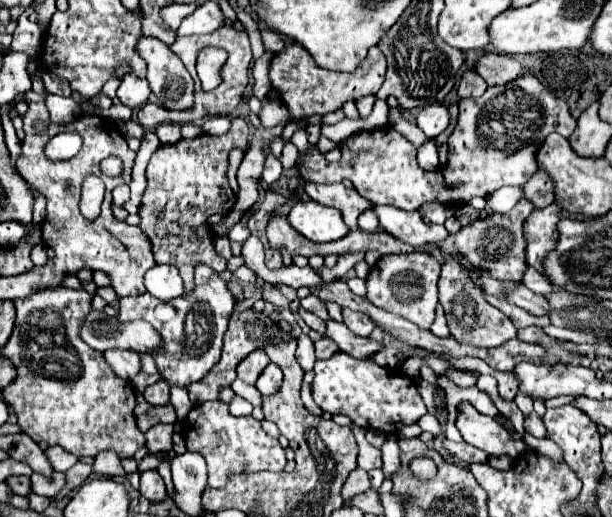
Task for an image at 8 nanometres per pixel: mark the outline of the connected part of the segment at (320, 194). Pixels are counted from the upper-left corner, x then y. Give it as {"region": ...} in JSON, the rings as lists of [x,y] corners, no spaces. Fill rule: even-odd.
{"region":[[[306,181],[302,189],[314,201],[340,209],[340,213],[342,213],[342,217],[344,217],[344,221],[350,229],[356,229],[356,219],[358,219],[360,213],[374,207],[372,201],[366,201],[366,197],[362,197],[356,189],[344,187],[342,183],[322,185],[322,183]]]}

